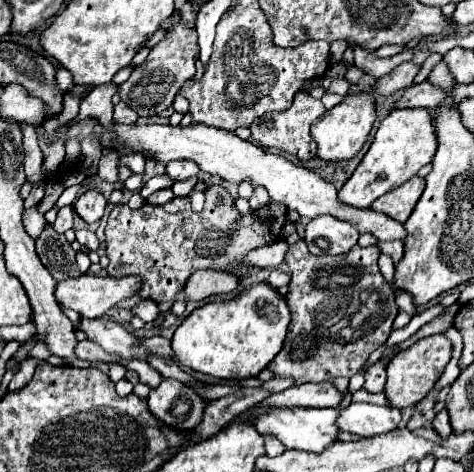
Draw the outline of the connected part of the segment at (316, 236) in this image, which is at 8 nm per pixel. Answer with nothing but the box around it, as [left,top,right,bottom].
[304,215,358,255]

